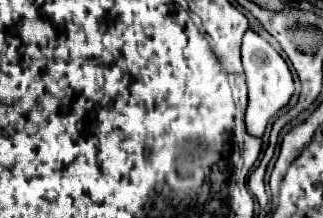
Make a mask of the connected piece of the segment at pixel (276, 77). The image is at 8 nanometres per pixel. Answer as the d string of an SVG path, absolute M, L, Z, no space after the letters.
M247 30L243 36L241 56L243 56L245 74L247 74L247 86L249 86L249 106L247 106L247 114L245 114L245 124L247 124L247 132L251 136L261 138L269 120L283 106L289 104L289 100L295 92L295 84L293 84L293 76L291 76L287 62L275 52L275 48L267 40L263 40L253 30Z

